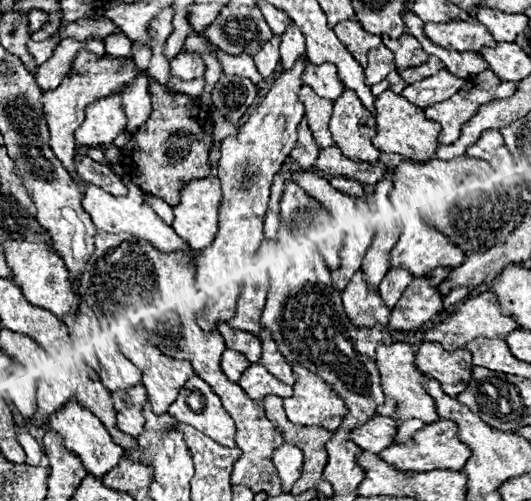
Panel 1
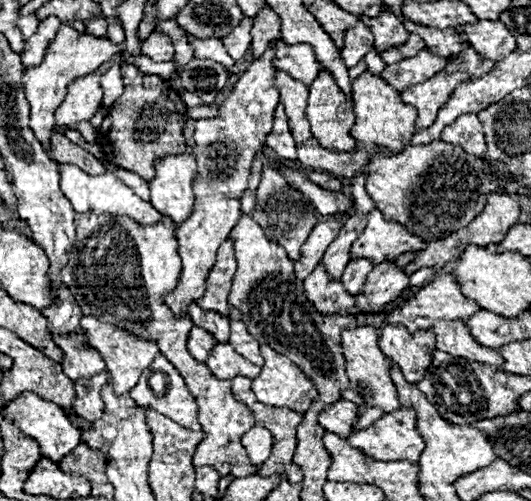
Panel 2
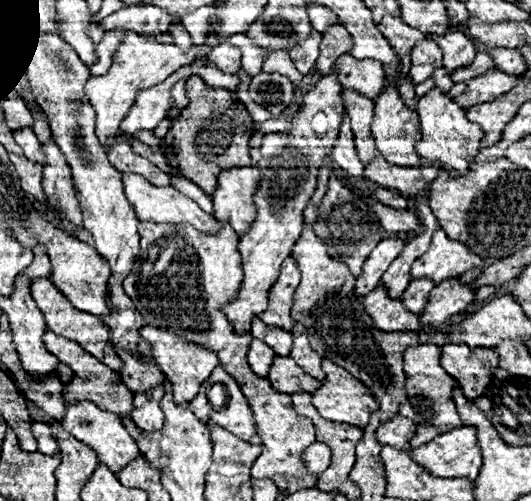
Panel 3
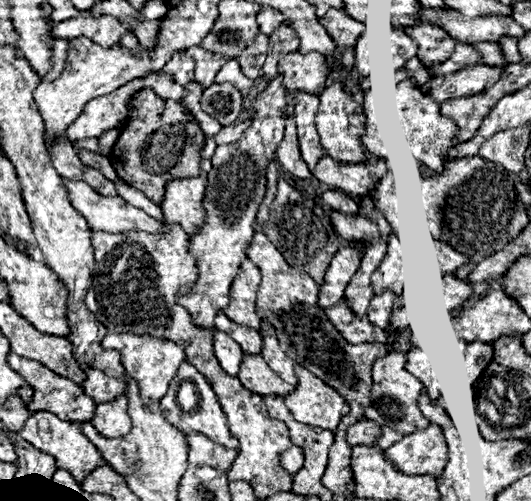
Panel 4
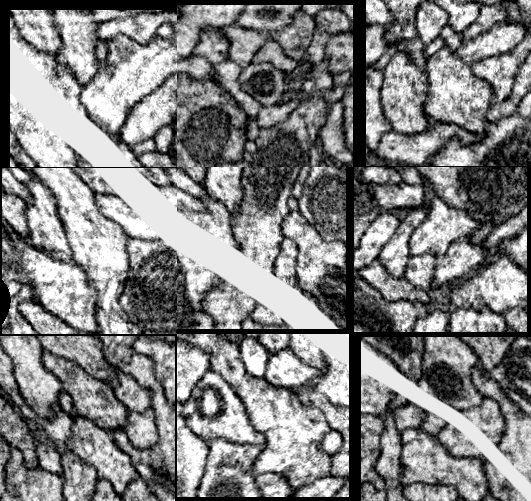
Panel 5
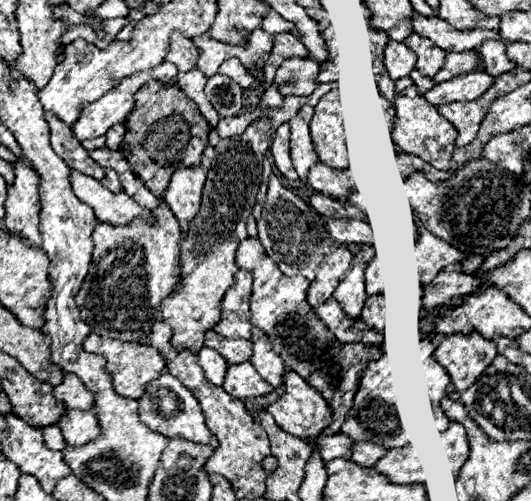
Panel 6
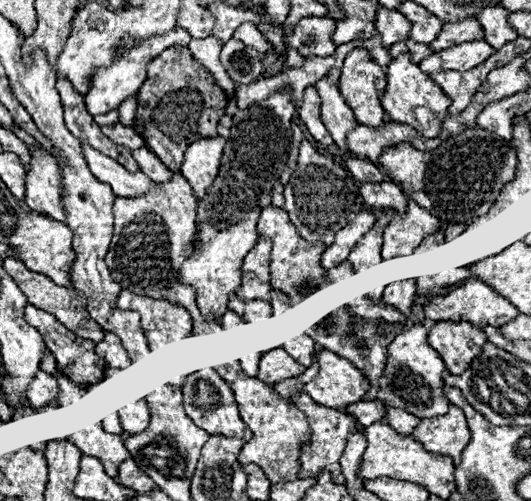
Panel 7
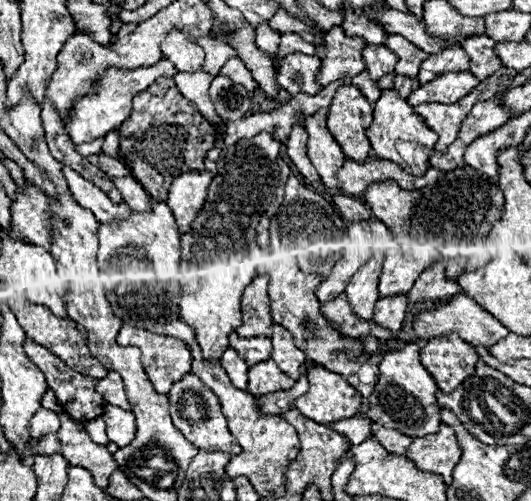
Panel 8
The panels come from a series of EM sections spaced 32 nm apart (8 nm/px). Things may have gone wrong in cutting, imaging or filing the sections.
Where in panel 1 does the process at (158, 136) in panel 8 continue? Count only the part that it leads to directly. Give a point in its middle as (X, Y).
(172, 149)

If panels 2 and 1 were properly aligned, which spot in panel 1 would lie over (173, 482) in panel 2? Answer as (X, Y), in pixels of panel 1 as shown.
(212, 499)

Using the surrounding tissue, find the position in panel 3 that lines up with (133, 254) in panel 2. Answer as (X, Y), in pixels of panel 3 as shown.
(196, 265)

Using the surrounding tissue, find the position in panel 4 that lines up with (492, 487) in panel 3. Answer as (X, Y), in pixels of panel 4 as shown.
(457, 483)

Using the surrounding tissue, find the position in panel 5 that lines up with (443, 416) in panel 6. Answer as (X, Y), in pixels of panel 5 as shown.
(475, 392)

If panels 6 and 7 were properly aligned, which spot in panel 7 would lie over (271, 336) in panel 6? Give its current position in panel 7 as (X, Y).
(288, 296)

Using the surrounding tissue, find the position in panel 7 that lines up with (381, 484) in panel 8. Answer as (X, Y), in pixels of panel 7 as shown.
(390, 466)

